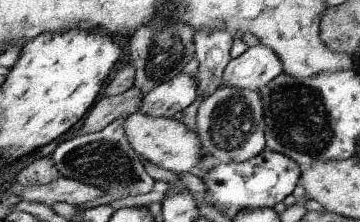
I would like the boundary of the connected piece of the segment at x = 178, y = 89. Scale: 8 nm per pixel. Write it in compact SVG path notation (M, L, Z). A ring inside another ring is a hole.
M179 72L173 80L159 84L140 101L139 111L150 116L171 118L196 99L196 79Z

